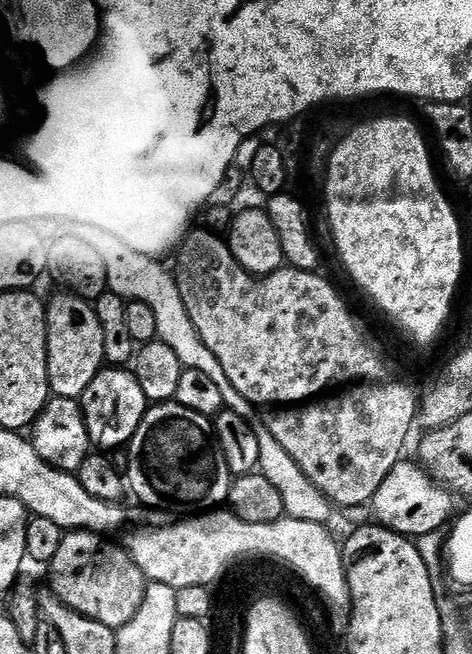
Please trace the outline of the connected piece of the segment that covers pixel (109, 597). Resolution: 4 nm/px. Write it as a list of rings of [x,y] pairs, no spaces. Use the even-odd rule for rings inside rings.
[[[69,531],[60,541],[50,563],[50,587],[60,603],[70,610],[117,630],[131,619],[134,611],[133,569],[128,569],[120,561],[119,554],[104,540],[107,539],[103,535],[94,532]]]

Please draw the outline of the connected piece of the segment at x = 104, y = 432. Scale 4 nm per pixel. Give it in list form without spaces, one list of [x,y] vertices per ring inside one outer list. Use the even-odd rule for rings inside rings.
[[[107,368],[96,373],[96,377],[79,396],[78,403],[84,414],[84,425],[88,428],[89,441],[93,445],[101,444],[104,448],[123,449],[142,423],[144,413],[150,407],[150,401],[142,394],[142,388],[138,386],[131,371]]]

